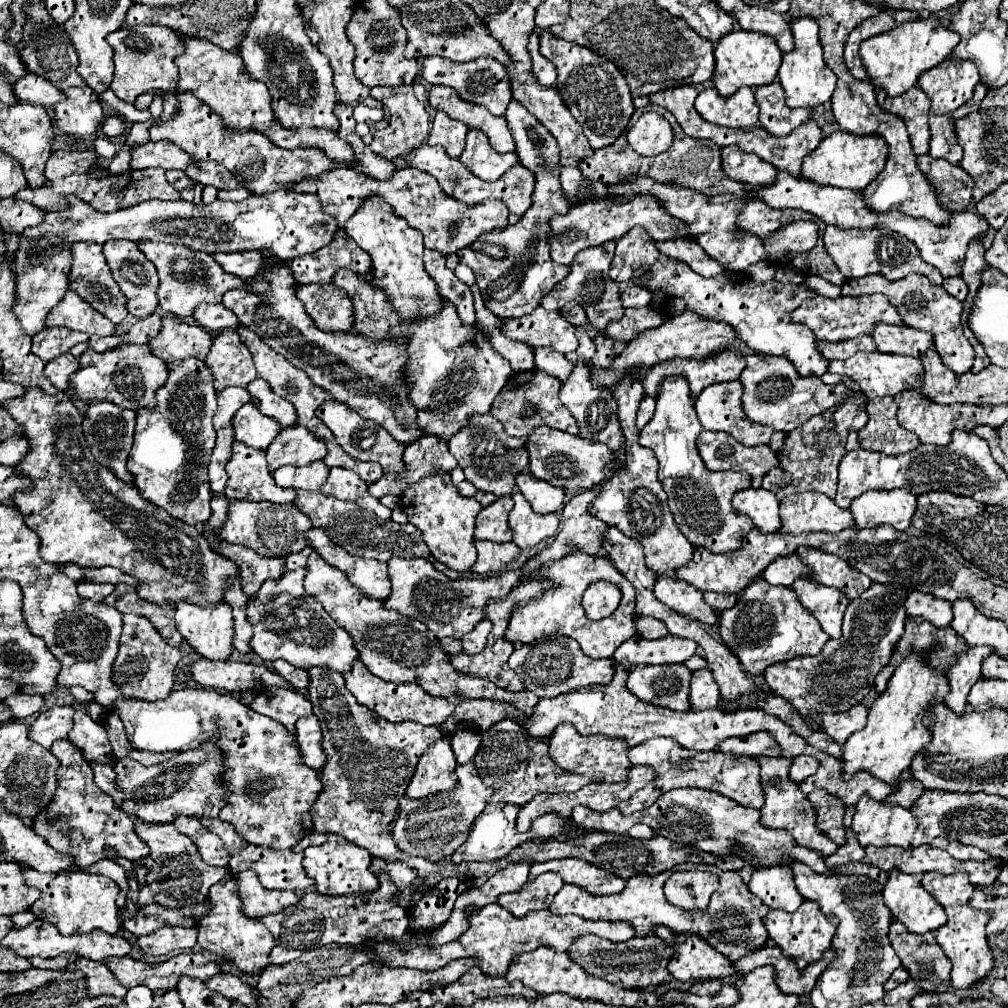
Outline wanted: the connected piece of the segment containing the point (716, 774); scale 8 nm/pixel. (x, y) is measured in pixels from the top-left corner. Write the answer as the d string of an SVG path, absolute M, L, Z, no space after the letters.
M655 737L653 741L643 741L643 745L631 747L629 761L633 765L647 765L655 771L655 779L647 783L643 789L639 789L631 799L623 801L619 805L619 811L625 815L631 815L635 811L651 807L663 793L677 789L677 787L699 787L709 789L715 793L721 793L723 797L733 799L735 803L751 809L761 809L765 803L761 781L759 781L759 761L749 755L733 755L733 753L721 753L721 751L705 751L695 753L689 749L683 749L675 739L671 737Z

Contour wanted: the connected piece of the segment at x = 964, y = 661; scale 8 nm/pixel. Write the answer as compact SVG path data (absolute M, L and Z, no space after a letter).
M969 647L967 653L959 655L957 663L947 671L947 681L951 691L945 697L945 705L953 713L965 713L967 693L981 679L981 663L993 651L989 647Z

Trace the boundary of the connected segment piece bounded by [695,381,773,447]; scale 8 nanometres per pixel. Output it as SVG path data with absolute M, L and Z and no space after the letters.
M727 381L727 383L713 383L713 385L709 385L695 399L695 409L697 409L699 421L701 421L703 429L725 431L725 433L733 435L739 443L747 445L747 447L755 447L755 445L761 445L761 443L767 445L773 429L767 429L767 427L747 419L747 415L743 411L743 405L741 405L741 393L743 393L741 381Z

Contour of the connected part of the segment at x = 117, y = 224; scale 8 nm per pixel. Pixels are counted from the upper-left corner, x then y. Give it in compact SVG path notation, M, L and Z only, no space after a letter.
M279 189L273 193L251 195L245 201L213 201L211 205L195 205L187 201L143 201L131 207L117 209L113 213L95 211L89 203L75 195L67 197L67 209L47 213L43 223L27 227L19 239L19 251L15 255L15 315L21 327L35 335L45 327L45 317L51 307L67 291L67 277L71 269L71 245L77 241L87 243L107 243L109 239L149 239L179 243L203 253L217 251L269 251L275 257L287 261L333 241L333 233L339 231L335 217L323 213L319 199L315 195L301 195L289 189Z

